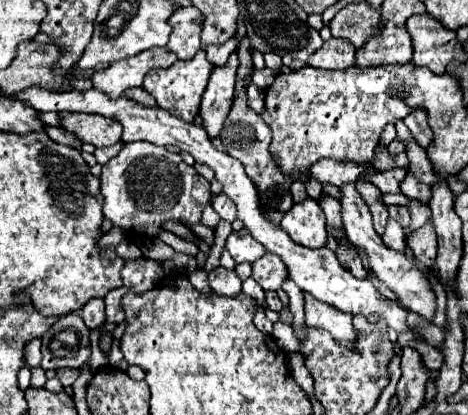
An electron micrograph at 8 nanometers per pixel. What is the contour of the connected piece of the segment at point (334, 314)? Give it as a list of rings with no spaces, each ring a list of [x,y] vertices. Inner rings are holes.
[[[304,293],[304,315],[306,315],[306,325],[324,327],[326,331],[332,333],[332,337],[338,343],[344,343],[346,347],[354,343],[356,333],[352,327],[352,315],[346,315],[344,311],[324,301],[318,301],[308,293]]]

